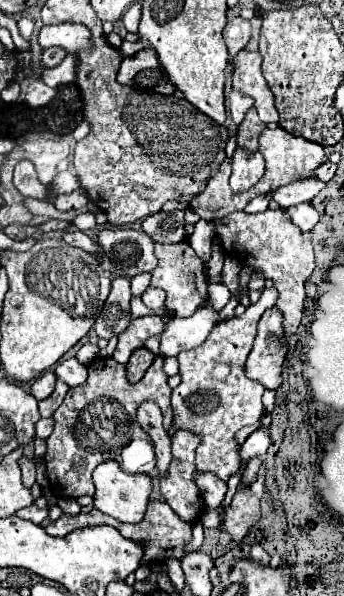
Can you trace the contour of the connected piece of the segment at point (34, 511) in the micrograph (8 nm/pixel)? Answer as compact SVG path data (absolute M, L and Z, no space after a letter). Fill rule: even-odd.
M32 504L32 506L20 508L16 514L18 514L20 518L26 518L26 520L34 522L34 524L42 524L48 517L48 510L51 506L51 504L48 504L46 509L39 509L36 504ZM40 518L42 518L42 520L40 520Z

